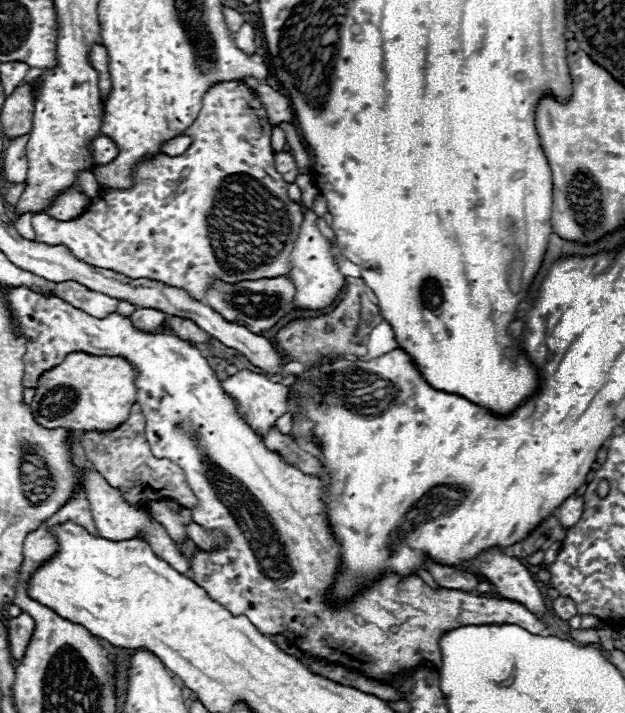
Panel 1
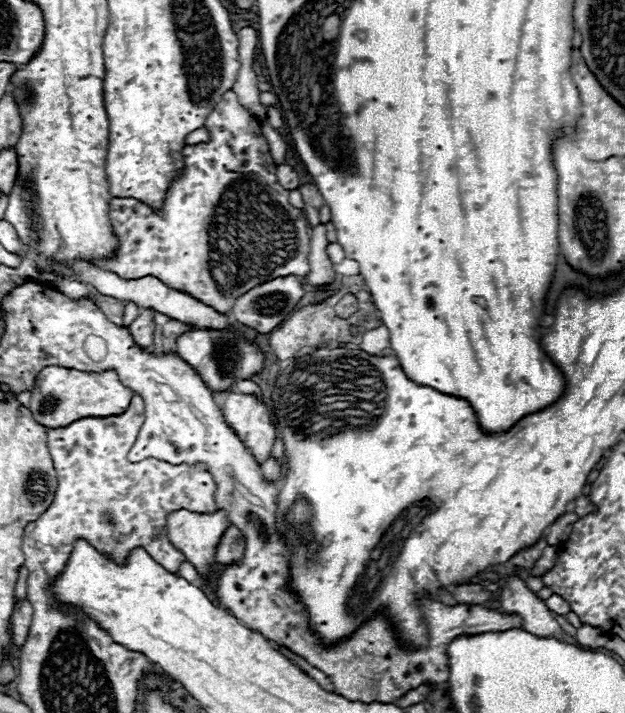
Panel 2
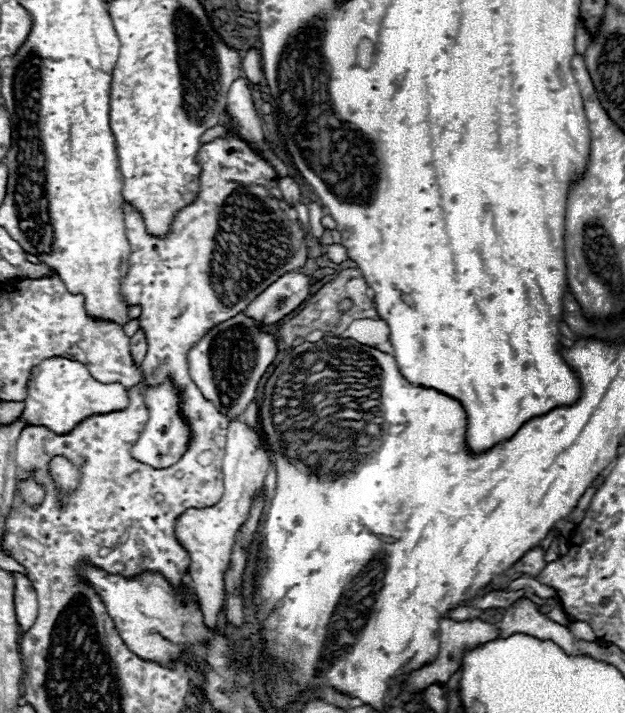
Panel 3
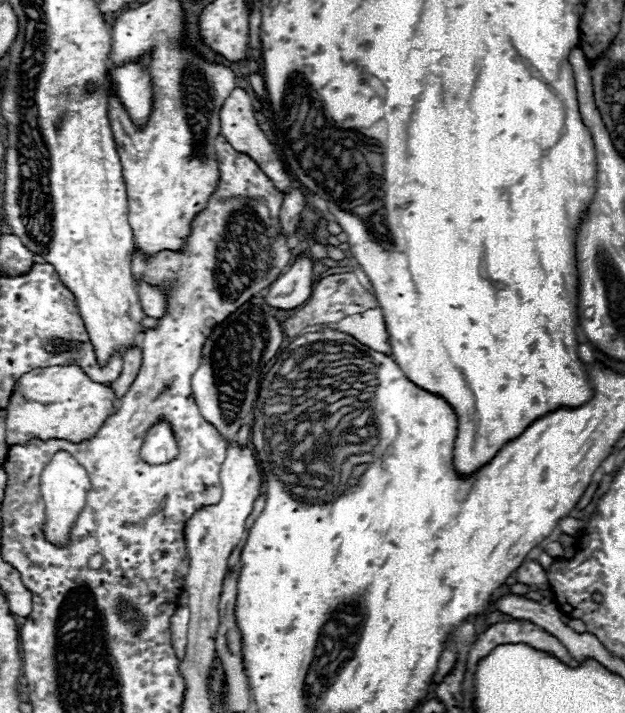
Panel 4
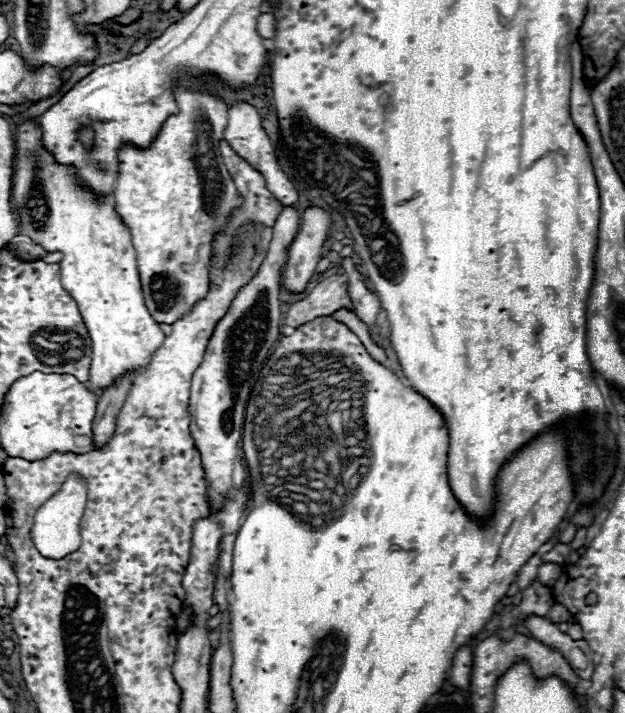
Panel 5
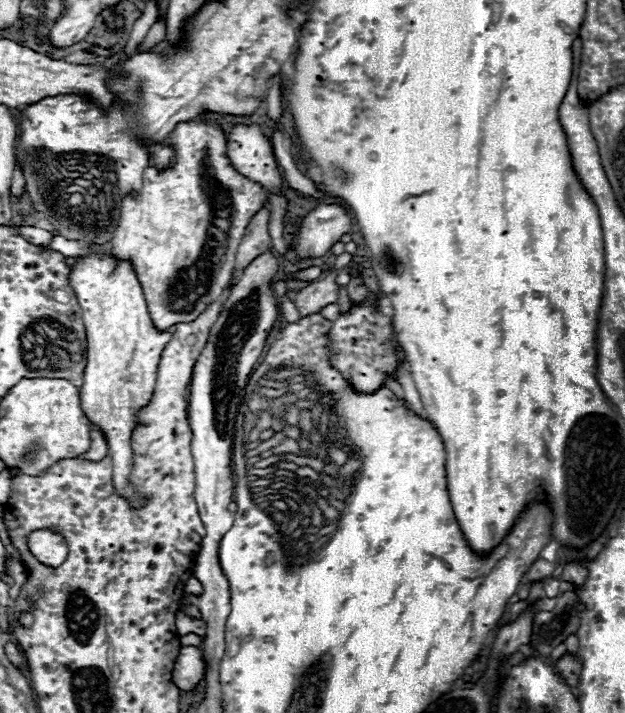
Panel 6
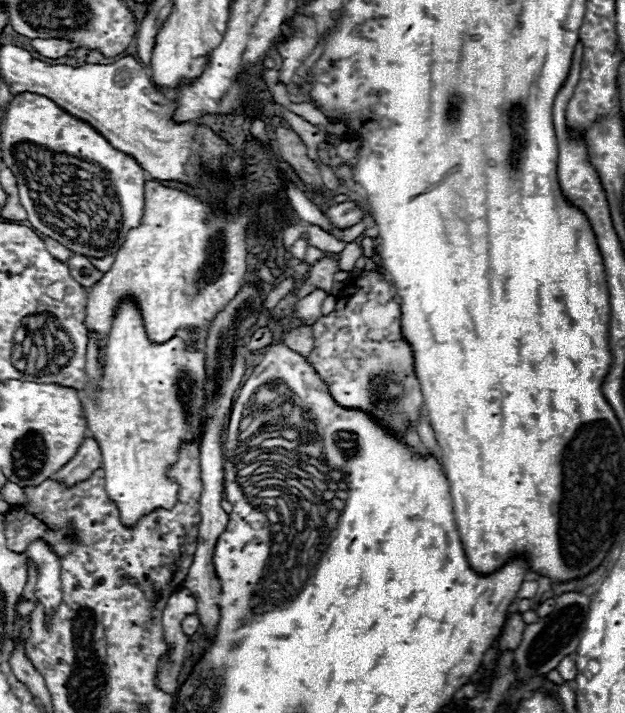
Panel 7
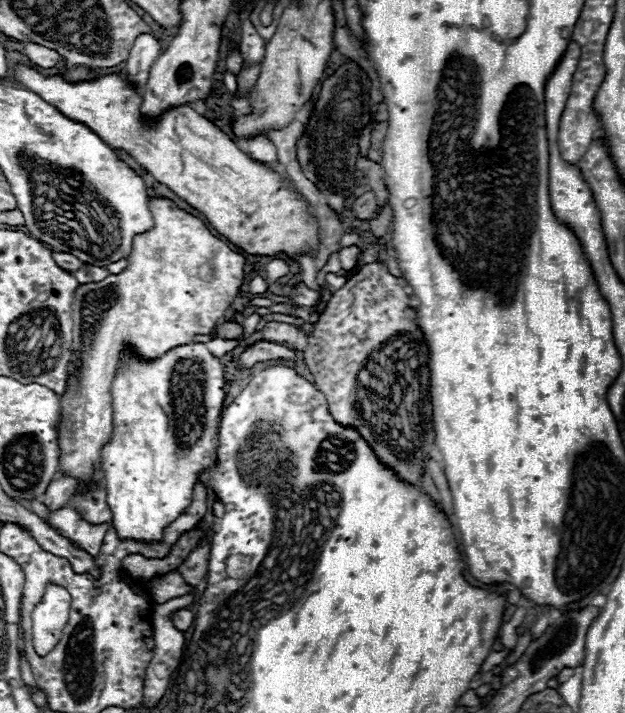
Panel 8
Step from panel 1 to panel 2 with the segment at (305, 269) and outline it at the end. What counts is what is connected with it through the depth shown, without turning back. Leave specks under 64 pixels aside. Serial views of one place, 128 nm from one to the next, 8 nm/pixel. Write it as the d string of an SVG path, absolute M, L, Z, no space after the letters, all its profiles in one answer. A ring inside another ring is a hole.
M324 224L312 226L310 228L310 252L308 252L310 272L302 278L302 284L318 288L318 286L334 282L336 272L334 272L334 264L330 262L326 254L326 246L328 246L328 240L326 240Z

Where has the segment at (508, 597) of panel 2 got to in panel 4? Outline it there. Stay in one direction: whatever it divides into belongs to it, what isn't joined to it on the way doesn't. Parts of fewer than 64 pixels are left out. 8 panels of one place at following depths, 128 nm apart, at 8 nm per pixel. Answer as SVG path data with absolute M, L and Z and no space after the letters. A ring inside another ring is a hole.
M510 620L510 622L498 622L492 628L488 628L484 634L478 636L478 640L470 646L468 650L468 660L466 660L466 684L470 684L472 672L482 656L486 656L494 646L498 644L520 644L526 642L538 650L554 654L558 660L562 660L568 666L576 666L576 660L568 654L564 644L542 630L540 626L528 622L528 620Z

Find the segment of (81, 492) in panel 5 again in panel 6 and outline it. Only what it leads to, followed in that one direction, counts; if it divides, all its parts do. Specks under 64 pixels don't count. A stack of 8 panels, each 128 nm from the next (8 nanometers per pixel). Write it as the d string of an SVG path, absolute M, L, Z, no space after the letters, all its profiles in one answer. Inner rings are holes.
M50 528L34 530L29 535L29 548L32 554L46 566L60 566L68 556L68 544L64 536Z

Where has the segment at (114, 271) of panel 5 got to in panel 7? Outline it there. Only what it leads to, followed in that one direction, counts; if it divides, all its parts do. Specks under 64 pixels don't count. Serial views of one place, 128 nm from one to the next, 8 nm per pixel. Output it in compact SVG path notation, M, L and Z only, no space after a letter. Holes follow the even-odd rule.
M128 298L118 306L118 312L112 320L104 364L98 362L98 334L88 336L86 376L88 382L84 388L84 412L88 420L88 432L100 444L102 468L106 472L106 494L112 498L112 502L116 502L122 522L132 526L144 514L150 514L156 508L172 508L178 498L178 484L166 476L166 468L176 462L182 440L200 438L206 378L204 354L200 350L184 350L180 338L170 338L162 344L150 342L138 304Z

